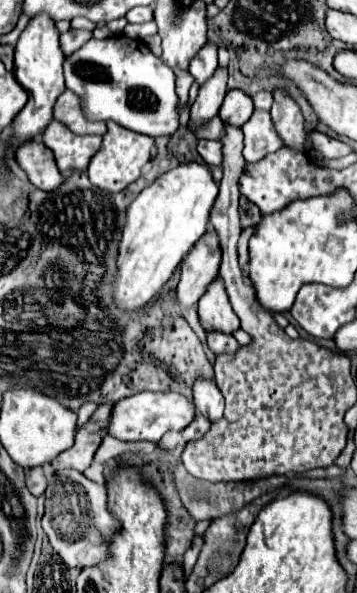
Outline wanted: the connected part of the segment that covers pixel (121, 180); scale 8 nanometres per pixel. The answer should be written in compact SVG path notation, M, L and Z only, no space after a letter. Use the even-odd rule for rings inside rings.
M108 121L108 133L104 135L102 147L90 159L90 165L86 169L90 181L96 187L104 189L104 191L118 193L118 191L126 189L130 183L134 183L140 177L142 167L144 167L144 135L134 133L130 129L124 129L114 121Z

